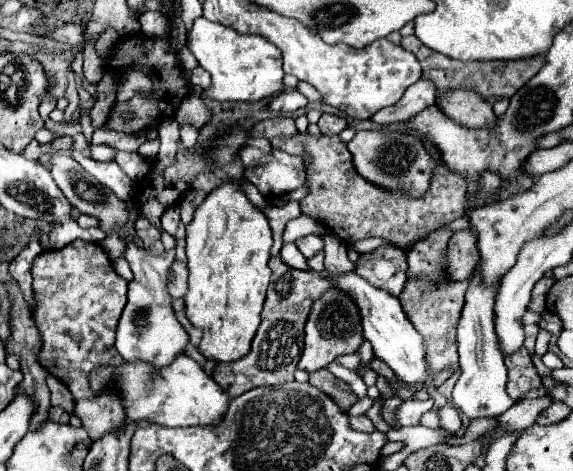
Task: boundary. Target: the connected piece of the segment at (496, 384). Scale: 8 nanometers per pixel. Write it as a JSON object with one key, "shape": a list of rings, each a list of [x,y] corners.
{"shape":[[[475,270],[473,278],[469,280],[469,290],[465,296],[465,308],[457,328],[457,342],[459,342],[459,364],[461,364],[461,378],[453,388],[453,404],[467,416],[501,416],[509,410],[516,400],[511,400],[505,390],[505,362],[499,346],[495,344],[495,328],[493,328],[493,302],[495,302],[495,288],[483,288],[479,284],[479,272]]]}

